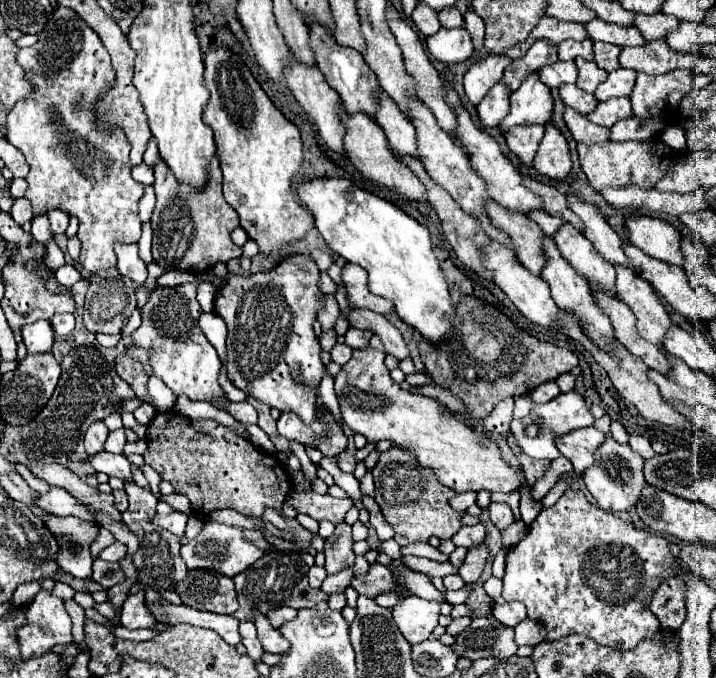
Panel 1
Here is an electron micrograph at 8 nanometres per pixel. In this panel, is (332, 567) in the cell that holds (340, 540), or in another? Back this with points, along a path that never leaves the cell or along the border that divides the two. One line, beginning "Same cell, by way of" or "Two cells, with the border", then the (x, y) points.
Same cell, by way of (335, 565)

